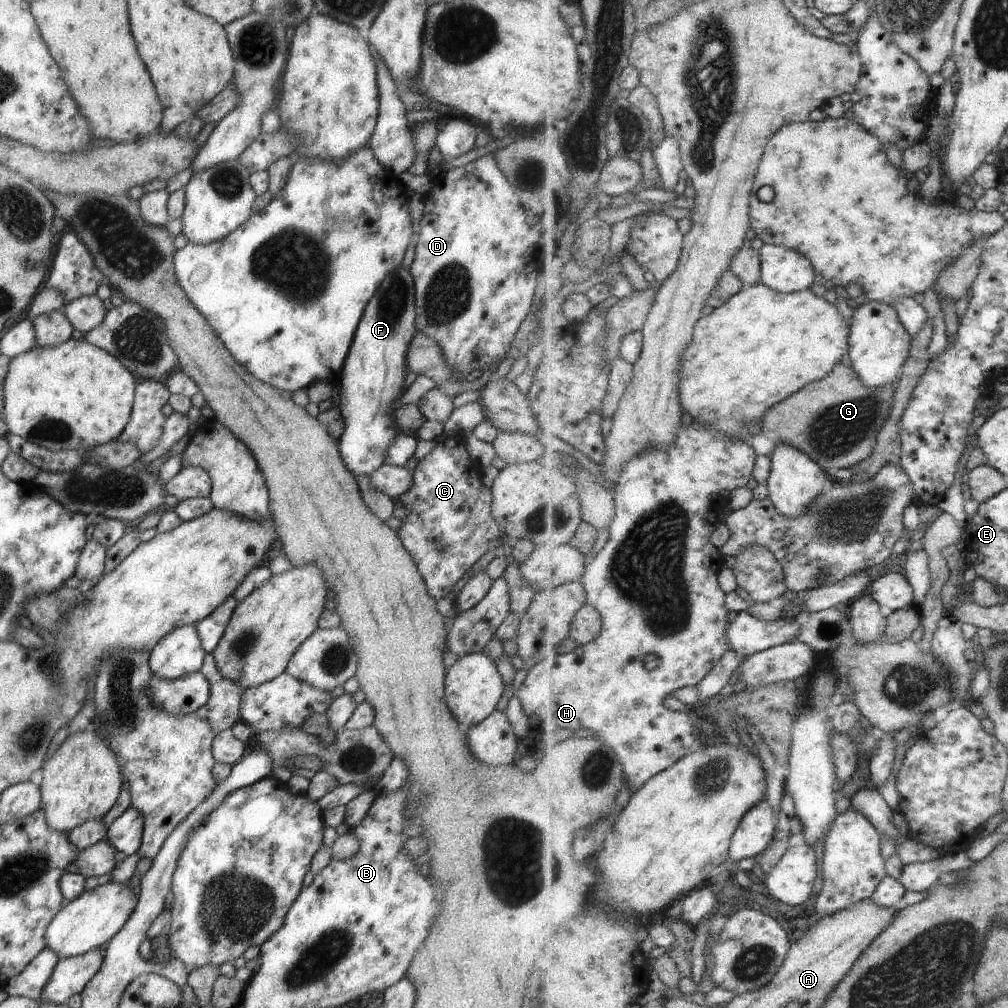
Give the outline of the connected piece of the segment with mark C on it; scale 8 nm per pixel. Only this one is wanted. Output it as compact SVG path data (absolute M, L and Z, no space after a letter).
M442 434L439 438L435 440L435 447L427 454L423 456L421 461L417 462L417 467L411 476L411 486L403 492L398 498L402 506L407 509L407 514L403 514L401 522L399 522L399 529L396 530L397 537L403 546L403 549L409 554L409 557L413 560L417 572L423 578L426 585L426 590L428 596L431 596L435 601L441 598L447 598L448 594L452 591L455 583L461 579L465 571L467 571L487 550L497 548L497 546L502 545L505 548L508 547L510 542L506 545L501 543L501 538L499 538L500 530L497 524L491 518L491 504L490 504L490 488L485 488L480 482L481 466L471 460L467 450L465 449L465 438L462 436L449 436L449 434Z

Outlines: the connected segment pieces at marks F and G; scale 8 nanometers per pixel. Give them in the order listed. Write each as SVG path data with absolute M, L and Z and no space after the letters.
M395 266L375 290L363 310L347 358L339 376L339 406L345 420L343 434L337 441L343 466L353 476L365 476L383 465L383 454L397 434L391 418L391 404L403 393L405 350L416 329L415 292L409 268Z
M838 364L825 380L805 386L767 410L761 420L761 433L772 432L779 442L795 446L822 469L853 469L873 454L877 434L889 418L896 386L867 388L852 366Z

